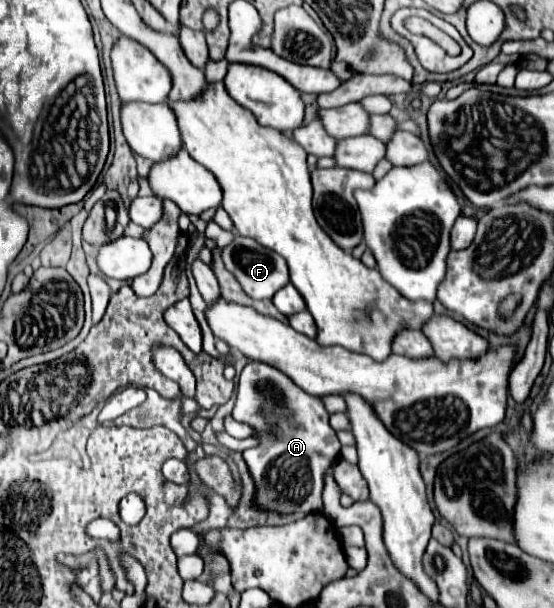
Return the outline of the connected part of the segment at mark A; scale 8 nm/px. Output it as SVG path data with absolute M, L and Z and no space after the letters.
M251 360L239 376L233 418L255 428L259 440L257 448L243 452L257 482L257 504L281 514L321 512L323 478L341 452L337 432L329 426L329 414L323 400L303 392L281 370Z

